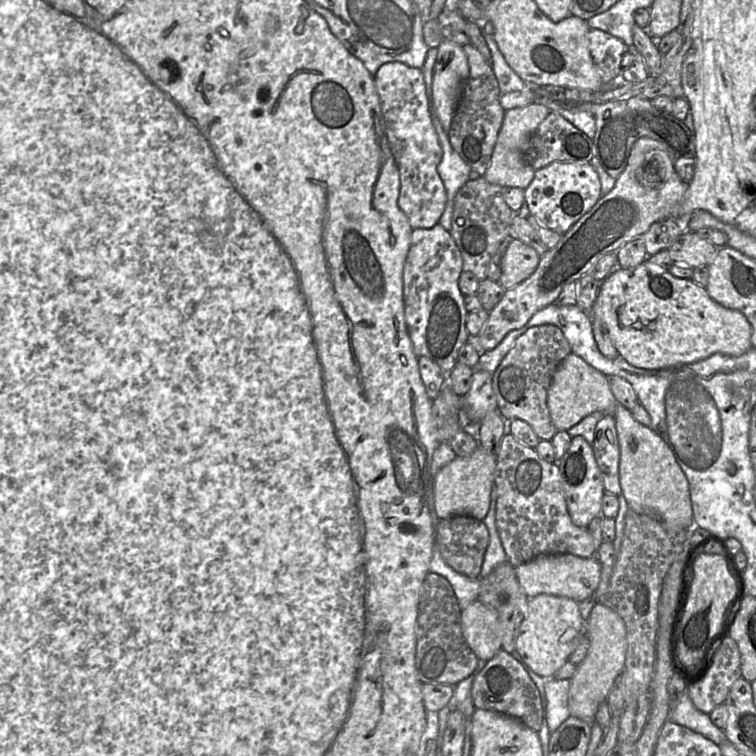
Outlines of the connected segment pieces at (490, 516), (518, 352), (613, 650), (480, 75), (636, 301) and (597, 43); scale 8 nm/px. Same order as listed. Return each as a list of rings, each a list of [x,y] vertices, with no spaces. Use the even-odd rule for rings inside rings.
[[[493,486],[489,511],[485,519],[483,520],[489,531],[489,544],[484,555],[480,578],[488,576],[495,567],[507,561],[507,555],[503,548],[496,526],[496,501],[497,491]]]
[[[552,324],[531,327],[518,337],[492,376],[500,415],[507,421],[521,419],[527,422],[540,440],[551,441],[558,430],[548,408],[548,389],[558,366],[571,352],[561,329]]]
[[[597,602],[586,621],[585,632],[590,646],[586,657],[577,665],[570,679],[568,708],[570,716],[592,724],[595,722],[599,704],[607,699],[616,678],[623,672],[627,650],[627,631],[623,619],[615,611]]]
[[[471,44],[463,46],[469,64],[469,76],[460,96],[448,132],[453,149],[480,176],[485,175],[501,129],[505,110],[500,104],[500,89],[491,65]]]
[[[647,260],[633,269],[616,267],[612,270],[601,282],[589,315],[603,322],[619,354],[629,364],[642,369],[662,370],[682,366],[715,353],[737,357],[752,348],[752,327],[744,314],[714,301],[706,288],[692,279],[678,278]]]
[[[599,30],[588,32],[589,49],[603,84],[611,82],[621,73],[621,61],[628,47],[622,40]]]

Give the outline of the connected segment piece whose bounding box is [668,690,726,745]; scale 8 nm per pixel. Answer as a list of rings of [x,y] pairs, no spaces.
[[[686,690],[677,699],[670,700],[668,721],[689,728],[717,745],[726,740],[723,730],[711,722],[709,714],[695,708]]]

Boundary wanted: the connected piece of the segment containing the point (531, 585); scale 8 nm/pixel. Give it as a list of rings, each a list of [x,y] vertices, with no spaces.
[[[541,554],[515,567],[515,573],[529,598],[548,594],[581,602],[593,596],[597,590],[601,580],[601,564],[596,556],[582,558],[573,554]]]

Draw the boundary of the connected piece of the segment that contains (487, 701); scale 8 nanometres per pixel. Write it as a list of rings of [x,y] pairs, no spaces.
[[[503,649],[475,677],[471,696],[475,708],[516,718],[537,733],[541,728],[542,705],[539,691],[521,664]]]

